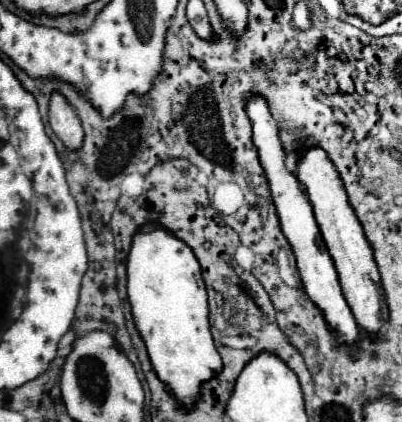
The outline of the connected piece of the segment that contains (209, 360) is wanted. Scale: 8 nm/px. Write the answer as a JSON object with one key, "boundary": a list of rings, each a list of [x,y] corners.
{"boundary":[[[159,221],[143,223],[133,235],[127,255],[127,293],[135,325],[147,345],[159,379],[181,405],[199,399],[199,387],[223,369],[209,331],[207,291],[191,247]]]}

